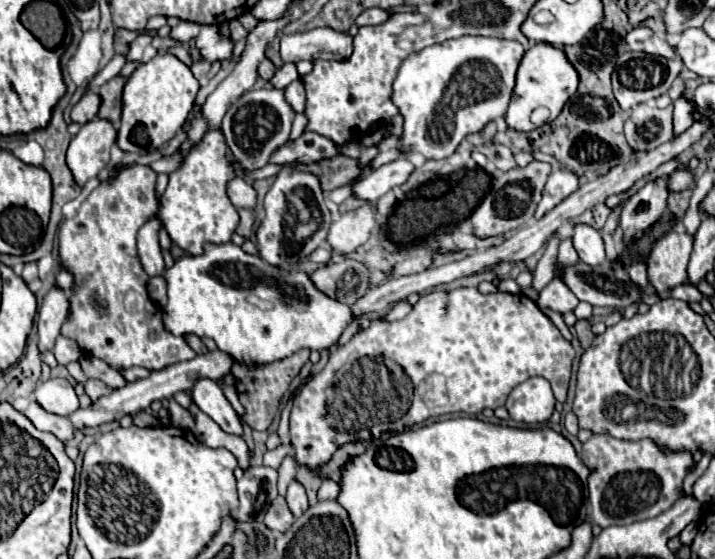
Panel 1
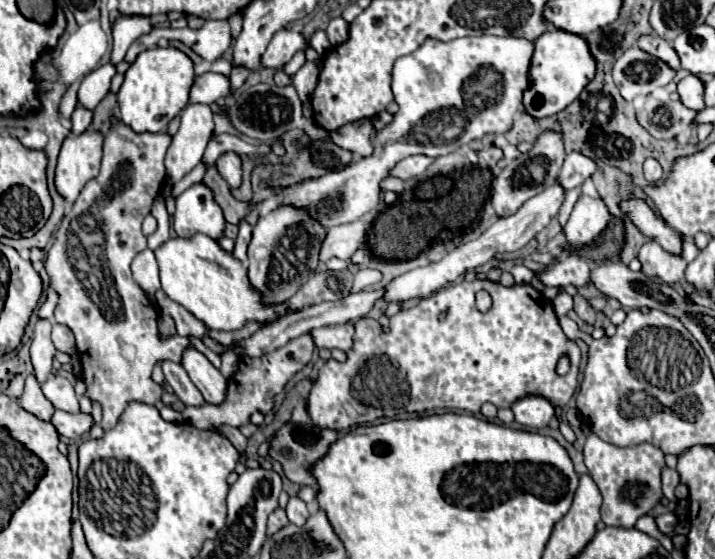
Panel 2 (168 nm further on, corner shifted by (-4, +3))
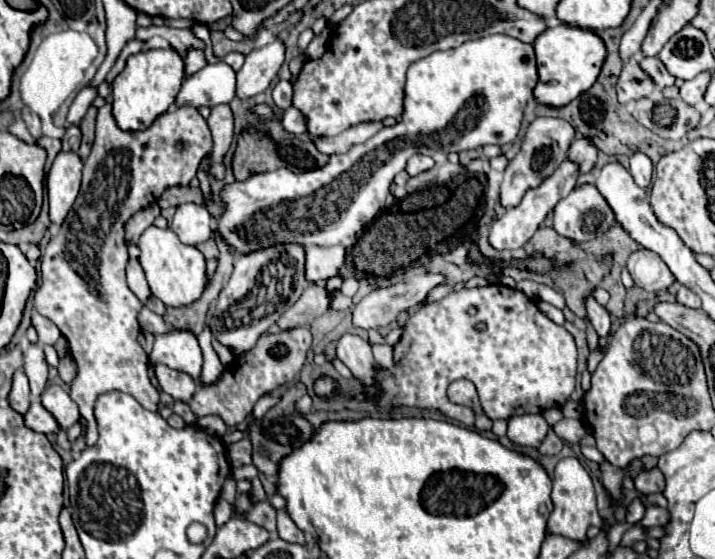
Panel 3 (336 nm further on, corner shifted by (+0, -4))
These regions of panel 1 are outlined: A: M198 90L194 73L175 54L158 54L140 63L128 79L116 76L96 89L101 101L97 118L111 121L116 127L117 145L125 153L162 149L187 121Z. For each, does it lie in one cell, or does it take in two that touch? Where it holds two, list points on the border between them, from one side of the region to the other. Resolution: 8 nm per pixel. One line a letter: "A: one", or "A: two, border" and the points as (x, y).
A: two, border (126, 79), (121, 92), (121, 111), (117, 127)

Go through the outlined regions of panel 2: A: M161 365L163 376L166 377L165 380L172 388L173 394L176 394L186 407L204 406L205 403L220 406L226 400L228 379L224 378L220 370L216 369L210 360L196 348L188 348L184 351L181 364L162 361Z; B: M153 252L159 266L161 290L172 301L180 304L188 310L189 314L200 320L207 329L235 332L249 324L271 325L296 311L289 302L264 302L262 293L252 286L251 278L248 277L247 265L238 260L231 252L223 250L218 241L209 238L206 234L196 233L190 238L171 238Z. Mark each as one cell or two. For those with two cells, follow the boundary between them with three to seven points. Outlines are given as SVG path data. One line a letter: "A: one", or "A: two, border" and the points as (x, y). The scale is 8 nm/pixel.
A: two, border (181, 364), (192, 383), (205, 402)
B: one

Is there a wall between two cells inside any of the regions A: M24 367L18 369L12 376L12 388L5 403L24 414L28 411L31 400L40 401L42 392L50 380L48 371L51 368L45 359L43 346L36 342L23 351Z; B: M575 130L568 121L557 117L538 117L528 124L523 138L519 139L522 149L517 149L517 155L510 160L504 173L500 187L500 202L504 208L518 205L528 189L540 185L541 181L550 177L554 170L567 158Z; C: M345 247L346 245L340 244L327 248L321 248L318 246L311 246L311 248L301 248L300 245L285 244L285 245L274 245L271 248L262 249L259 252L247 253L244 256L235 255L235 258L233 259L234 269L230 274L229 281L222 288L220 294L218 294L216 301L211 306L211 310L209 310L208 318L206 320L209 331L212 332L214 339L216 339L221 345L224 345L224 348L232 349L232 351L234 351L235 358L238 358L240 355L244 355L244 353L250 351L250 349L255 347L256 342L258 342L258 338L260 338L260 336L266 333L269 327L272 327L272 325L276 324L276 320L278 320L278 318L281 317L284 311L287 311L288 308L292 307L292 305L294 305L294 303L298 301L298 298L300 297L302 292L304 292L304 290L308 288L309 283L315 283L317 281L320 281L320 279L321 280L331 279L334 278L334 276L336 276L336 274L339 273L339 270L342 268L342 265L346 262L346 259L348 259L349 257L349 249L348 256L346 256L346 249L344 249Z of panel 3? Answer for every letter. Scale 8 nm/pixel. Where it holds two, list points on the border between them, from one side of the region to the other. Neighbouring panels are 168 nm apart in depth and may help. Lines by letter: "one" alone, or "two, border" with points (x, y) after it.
A: two, border (23, 368), (23, 373), (28, 379), (31, 399)
B: one
C: two, border (305, 248), (304, 277), (310, 282)

